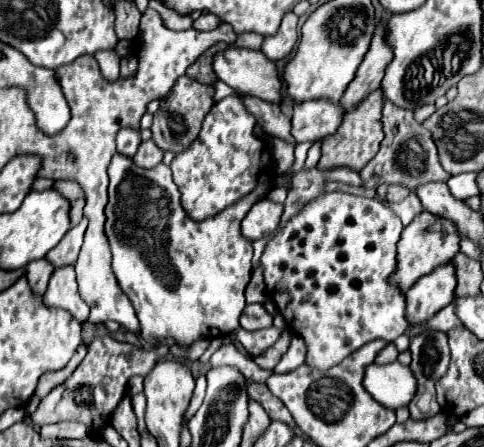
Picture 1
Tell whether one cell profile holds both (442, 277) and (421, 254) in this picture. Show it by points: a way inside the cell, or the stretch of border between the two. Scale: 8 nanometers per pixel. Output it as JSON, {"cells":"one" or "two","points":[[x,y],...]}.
{"cells":"two","points":[[404,293],[407,293],[407,290],[421,276],[430,274],[439,266],[443,266],[443,264],[450,263]]}

